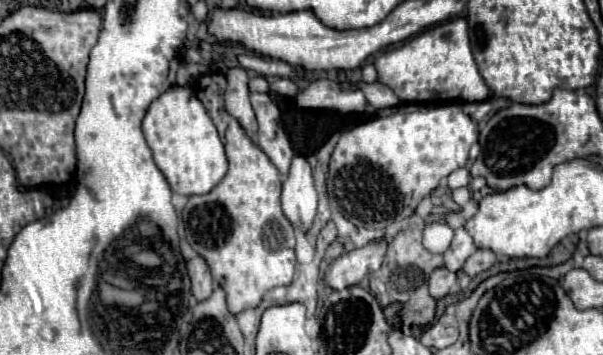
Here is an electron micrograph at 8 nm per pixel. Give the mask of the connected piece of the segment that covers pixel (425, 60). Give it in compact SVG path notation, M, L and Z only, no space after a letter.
M454 18L428 28L402 46L382 52L374 60L374 66L378 70L378 82L392 88L400 102L482 102L490 96L490 90L474 64L464 18Z

